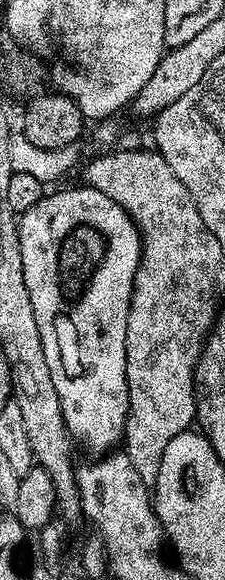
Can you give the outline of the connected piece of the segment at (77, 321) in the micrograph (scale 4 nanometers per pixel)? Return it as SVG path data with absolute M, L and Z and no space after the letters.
M88 186L80 187L69 188L66 192L50 191L35 206L31 206L31 210L20 213L17 233L21 239L21 253L23 254L23 278L31 294L31 306L35 306L35 323L39 325L39 334L43 338L43 354L47 354L47 366L51 369L51 382L55 382L55 394L59 394L65 428L80 447L82 444L87 451L93 452L89 454L108 454L122 443L129 413L125 339L127 338L127 314L131 310L133 283L141 261L141 232L132 218L115 201L107 198L107 194Z

